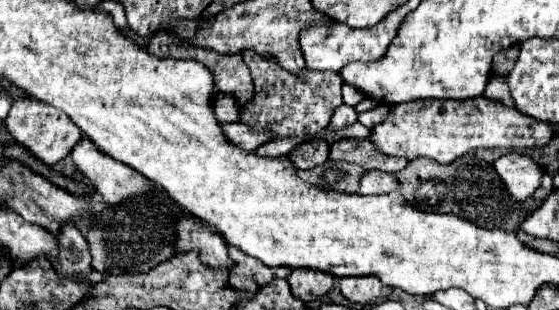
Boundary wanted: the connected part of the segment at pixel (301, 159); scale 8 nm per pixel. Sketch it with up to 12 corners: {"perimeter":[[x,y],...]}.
{"perimeter":[[316,137],[294,147],[288,159],[296,169],[328,161],[328,141]]}

